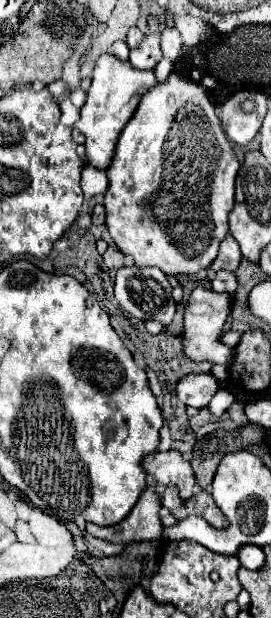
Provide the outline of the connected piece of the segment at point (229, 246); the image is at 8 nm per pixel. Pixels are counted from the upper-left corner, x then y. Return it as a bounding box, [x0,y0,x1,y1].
[210,235,242,271]

